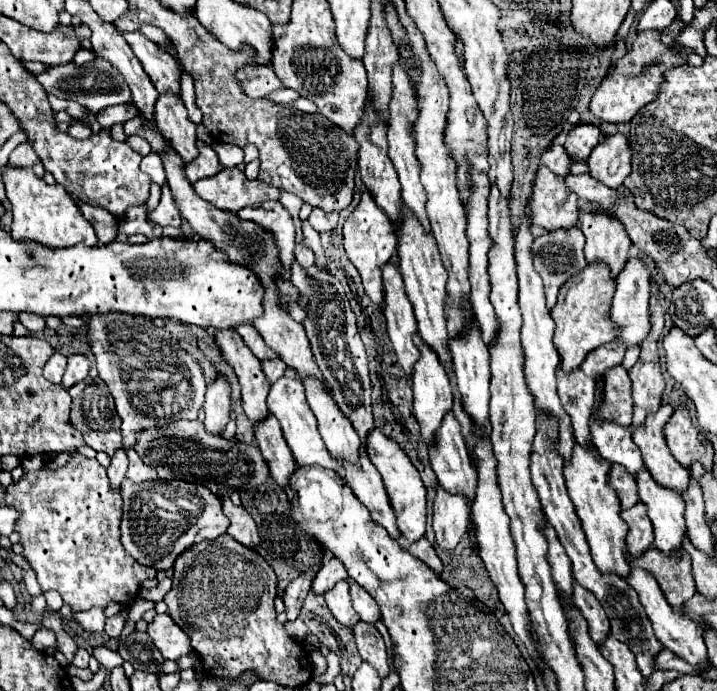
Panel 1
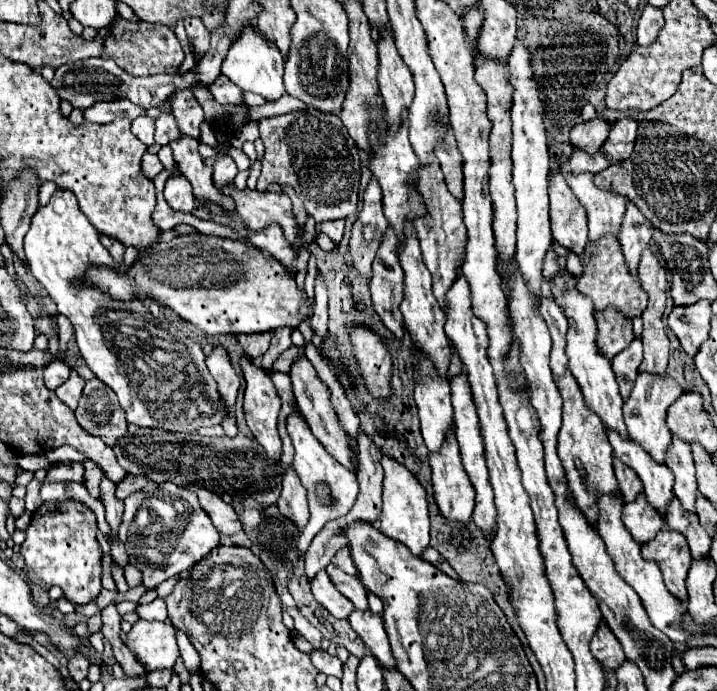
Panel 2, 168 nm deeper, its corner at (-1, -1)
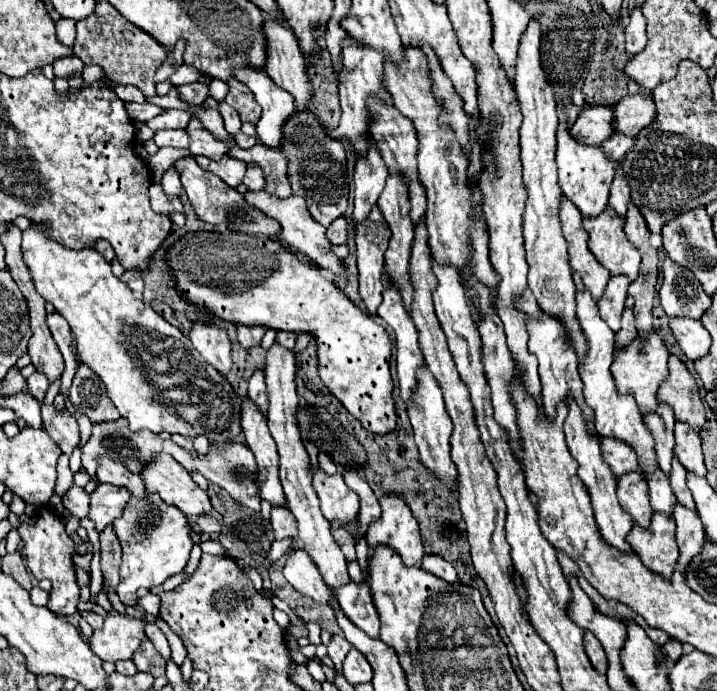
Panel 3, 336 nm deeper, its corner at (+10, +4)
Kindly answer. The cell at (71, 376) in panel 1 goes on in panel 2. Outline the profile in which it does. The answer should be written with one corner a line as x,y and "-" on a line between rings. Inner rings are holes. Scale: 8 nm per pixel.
72,369
70,373
70,379
60,385
54,393
58,395
58,399
68,405
72,411
76,411
76,405
78,405
78,399
80,399
80,393
82,393
82,387
84,387
84,381
78,377
78,373

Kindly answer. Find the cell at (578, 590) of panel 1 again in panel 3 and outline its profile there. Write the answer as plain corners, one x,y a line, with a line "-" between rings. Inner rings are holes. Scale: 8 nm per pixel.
587,630
583,644
585,644
585,652
587,652
591,664
595,666
595,670
599,674
605,674
607,672
607,658
605,658
605,650
603,650
601,642
597,642
597,638
593,638
593,632

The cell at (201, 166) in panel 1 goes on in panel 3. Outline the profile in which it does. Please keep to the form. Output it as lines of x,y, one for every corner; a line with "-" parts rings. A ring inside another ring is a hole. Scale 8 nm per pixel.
225,156
221,158
221,162
213,162
209,164
209,170
213,174
217,174
225,184
229,184
231,188
237,188
245,176
245,170
247,170
247,164
237,160
237,158
231,158
231,156

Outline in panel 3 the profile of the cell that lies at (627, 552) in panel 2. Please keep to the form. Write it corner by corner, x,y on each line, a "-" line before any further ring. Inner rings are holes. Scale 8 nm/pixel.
569,402
569,416
565,420
565,438
567,438
567,446
569,446
569,452
573,454
575,462
579,464
577,468
577,476
581,478
581,482
585,484
589,496
591,496
591,506
593,506
593,512
595,512
595,522
599,526
599,532
603,536
603,540
625,552
625,554
633,554
633,548
627,544
627,534
629,530
633,528
633,522
629,518
629,514
623,512
623,508
619,506
619,500
615,496
615,488
617,488
617,480
613,478
609,466
601,460
601,450
599,450
599,438
593,436
589,430
587,430
587,424
581,416
581,410
577,408
575,402

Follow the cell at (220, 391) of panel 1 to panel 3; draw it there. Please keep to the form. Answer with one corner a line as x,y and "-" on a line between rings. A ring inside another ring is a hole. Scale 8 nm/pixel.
193,324
189,340
209,366
213,366
221,376
227,376
231,370
231,342
225,330
209,324

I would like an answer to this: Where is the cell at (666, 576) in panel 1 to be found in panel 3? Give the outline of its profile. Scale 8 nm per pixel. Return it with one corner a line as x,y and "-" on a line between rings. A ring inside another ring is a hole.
653,514
651,526
645,530
633,526
627,542
633,546
635,554
649,570
655,570
655,574
663,576
665,580
671,578
679,558
675,544
675,522
671,516

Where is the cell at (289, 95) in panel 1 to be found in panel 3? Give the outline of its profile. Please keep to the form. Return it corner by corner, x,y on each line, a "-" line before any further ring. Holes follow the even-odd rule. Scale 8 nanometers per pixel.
213,78
213,80
209,82
209,90
211,90
211,96
213,96
215,100
223,100
229,88
227,88
227,84
221,82
219,78

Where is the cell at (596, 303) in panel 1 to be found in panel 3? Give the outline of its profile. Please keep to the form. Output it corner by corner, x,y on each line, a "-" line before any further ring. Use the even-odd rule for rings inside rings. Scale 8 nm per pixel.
611,208
599,214
599,218
583,218
583,228
589,234
589,250
603,264
611,276
625,274
631,282
637,280
641,256
637,248
627,240
621,218

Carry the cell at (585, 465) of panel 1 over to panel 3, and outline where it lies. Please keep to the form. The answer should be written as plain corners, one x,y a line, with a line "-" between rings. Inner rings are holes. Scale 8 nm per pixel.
543,314
537,320
527,318
527,322
529,322
529,352
539,358
539,378
543,384
543,404
545,404
547,420
553,420
553,416
557,416
557,410
555,410
557,404
569,404
569,398
573,398
577,406
581,406
581,412
585,414
585,418
589,418
589,430
595,432
593,410
589,410
583,400
583,386
577,372
577,356
573,354
573,348
567,344
563,326
557,322
557,318
549,314

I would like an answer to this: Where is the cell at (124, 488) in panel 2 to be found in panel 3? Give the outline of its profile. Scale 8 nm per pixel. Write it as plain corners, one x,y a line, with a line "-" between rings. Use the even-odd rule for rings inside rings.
99,484
91,494
91,510
89,518
95,522
97,532
101,532
107,524
111,524
123,512
129,502
129,492
125,488
113,484

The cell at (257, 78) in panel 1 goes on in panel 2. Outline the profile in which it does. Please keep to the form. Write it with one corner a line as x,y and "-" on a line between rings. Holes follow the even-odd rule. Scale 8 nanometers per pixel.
224,75
216,77
216,81
210,85
210,93
220,105
240,105
242,103
242,89
236,87

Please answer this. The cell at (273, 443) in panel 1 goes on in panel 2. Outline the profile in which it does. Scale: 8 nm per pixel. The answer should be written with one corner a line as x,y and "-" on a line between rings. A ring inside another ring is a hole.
290,469
282,477
282,493
280,493
280,499
278,499
278,509
284,517
294,521
298,529
304,529
308,519
310,519
304,487
302,487
300,479
296,479
294,469

